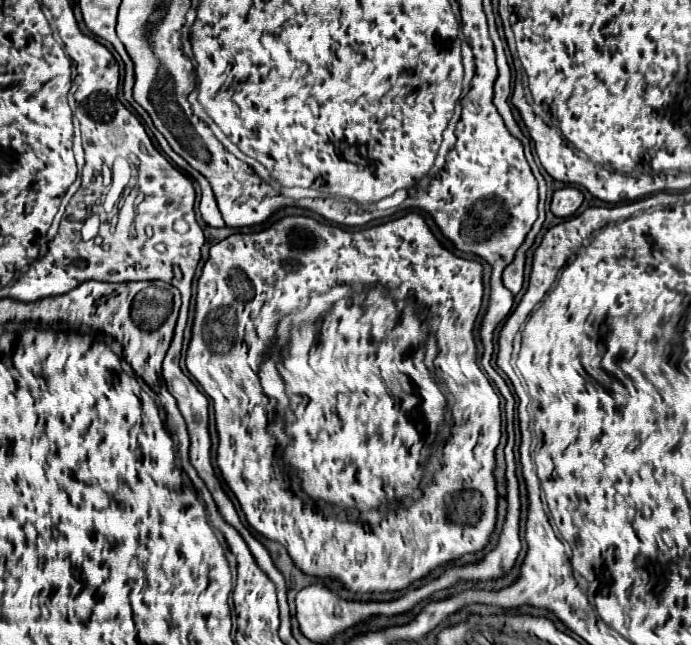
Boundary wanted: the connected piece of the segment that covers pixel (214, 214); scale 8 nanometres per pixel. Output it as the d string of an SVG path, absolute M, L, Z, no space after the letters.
M186 166L184 168L190 176L194 176L196 178L196 182L200 184L200 190L202 190L202 198L200 198L200 214L202 214L202 220L208 224L208 226L212 226L212 228L224 228L226 224L224 224L224 220L222 220L222 214L220 214L220 210L218 210L218 206L216 206L216 200L214 200L214 194L212 194L212 188L210 188L210 184L206 182L206 178L202 176L202 174L198 174L194 168L190 168L190 166Z

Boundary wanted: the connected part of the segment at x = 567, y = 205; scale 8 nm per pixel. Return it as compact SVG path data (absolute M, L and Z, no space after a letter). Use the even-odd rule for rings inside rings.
M562 188L556 190L552 196L552 212L560 218L568 218L572 216L582 204L582 192L576 188Z

